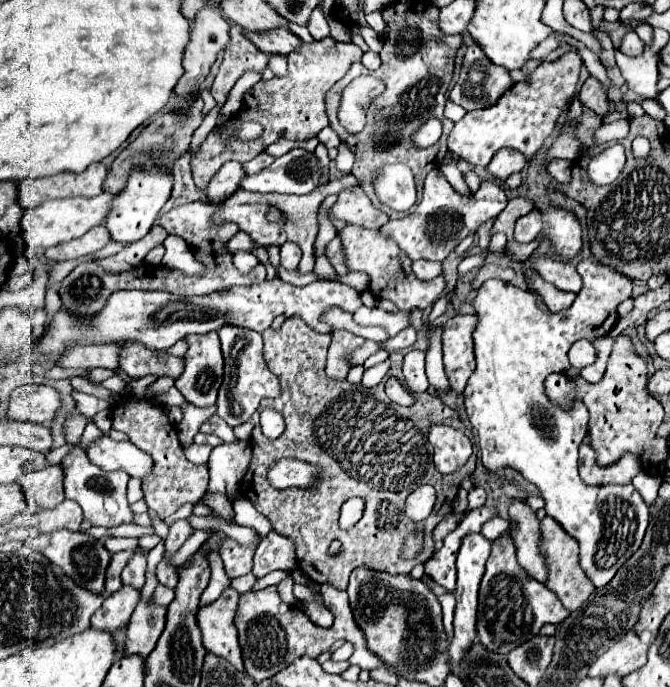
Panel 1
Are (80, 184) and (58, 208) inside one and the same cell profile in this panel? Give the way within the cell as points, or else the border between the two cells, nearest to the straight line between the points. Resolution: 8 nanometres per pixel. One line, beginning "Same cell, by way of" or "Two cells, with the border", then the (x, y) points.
Two cells, with the border (25, 210), (38, 207), (38, 205), (41, 205), (48, 199), (77, 196), (92, 198), (103, 193), (103, 191)

